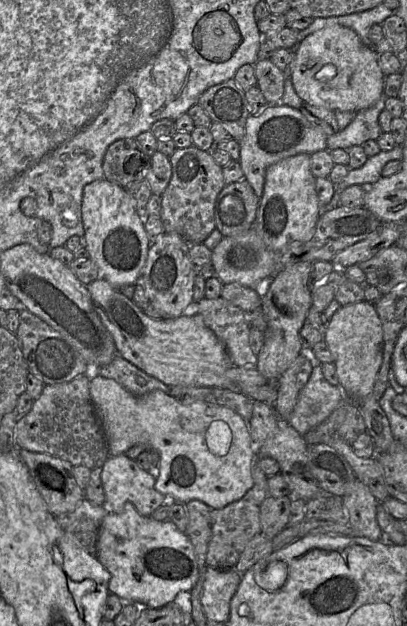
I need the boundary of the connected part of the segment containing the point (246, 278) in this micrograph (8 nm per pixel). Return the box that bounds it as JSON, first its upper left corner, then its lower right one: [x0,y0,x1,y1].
[211,227,275,290]

